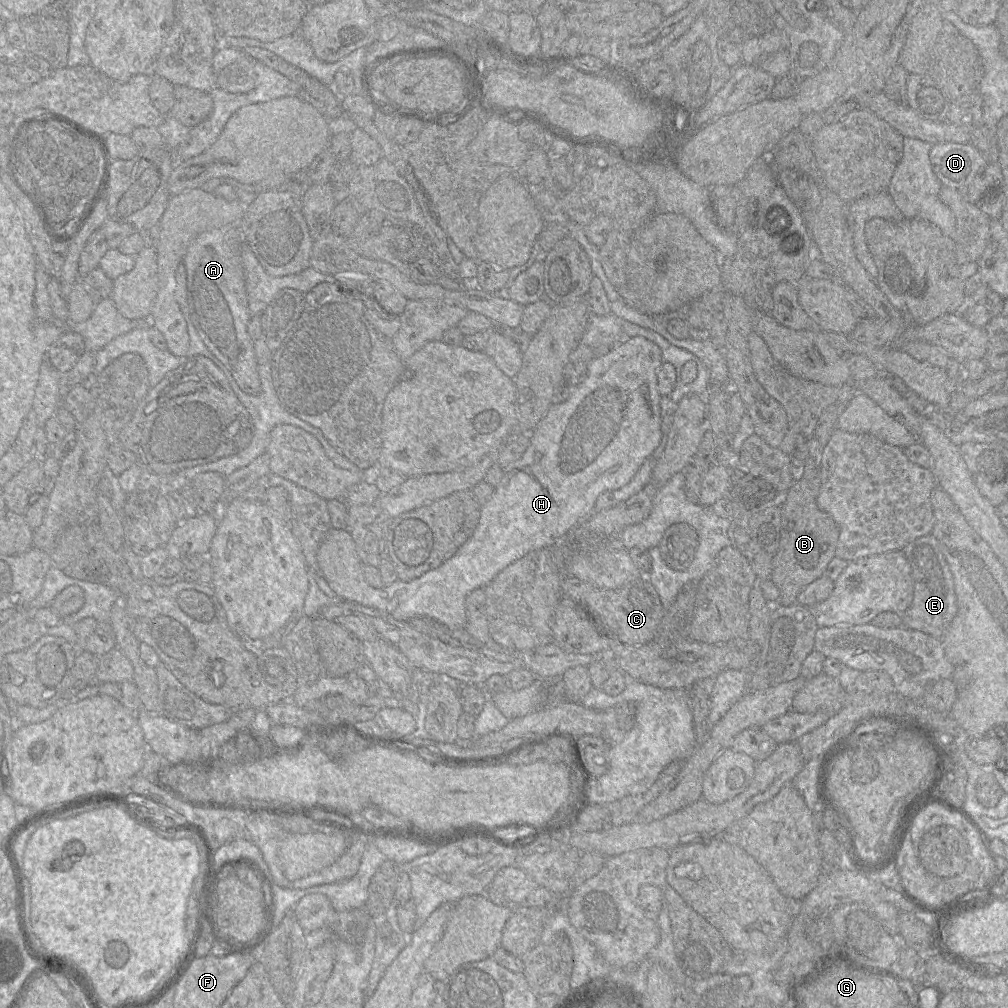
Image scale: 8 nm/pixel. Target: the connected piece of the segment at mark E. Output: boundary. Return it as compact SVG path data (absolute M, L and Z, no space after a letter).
M930 533L916 538L902 549L911 567L914 583L911 606L902 614L902 626L941 638L957 612L957 598L950 568L938 540Z

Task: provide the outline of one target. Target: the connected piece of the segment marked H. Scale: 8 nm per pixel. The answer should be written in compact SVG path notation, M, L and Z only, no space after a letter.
M635 336L625 338L622 343L615 346L608 354L595 357L592 359L587 367L587 376L582 383L575 387L570 397L559 404L552 404L540 420L533 431L529 433L530 445L520 459L512 463L505 469L504 475L490 500L482 506L481 516L475 532L471 538L458 550L458 552L447 560L439 568L425 573L418 579L411 582L403 582L397 580L390 586L384 586L381 589L371 587L365 580L363 574L363 564L361 563L356 545L352 536L346 531L336 528L331 528L321 542L317 552L317 564L319 574L326 580L329 587L335 592L337 597L347 603L356 603L365 607L369 607L379 611L380 613L391 617L399 622L409 622L417 617L426 617L445 625L449 629L465 629L466 625L466 598L467 595L478 588L487 586L501 571L508 567L513 562L521 559L528 553L542 549L552 548L556 543L563 540L576 525L582 520L586 519L595 511L595 503L598 496L606 491L615 491L628 484L635 476L644 461L651 457L654 450L659 446L662 438L662 418L661 418L661 399L657 386L658 370L664 363L662 351L660 347L652 341L641 337Z

